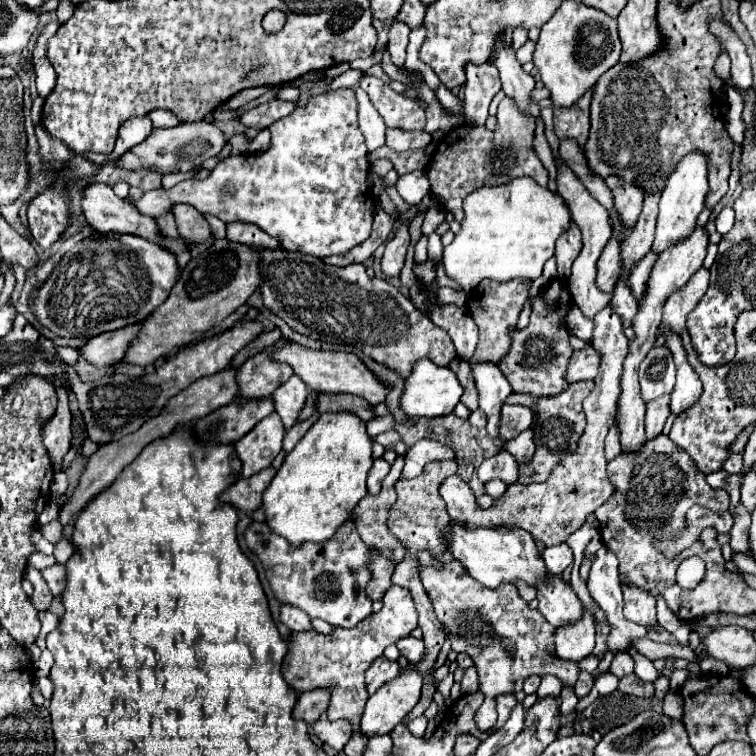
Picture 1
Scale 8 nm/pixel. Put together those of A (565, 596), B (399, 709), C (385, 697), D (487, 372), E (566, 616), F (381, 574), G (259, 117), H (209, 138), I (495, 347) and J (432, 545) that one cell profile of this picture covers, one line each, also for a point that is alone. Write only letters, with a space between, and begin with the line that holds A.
A E
B C
D
F
G
H
I
J

